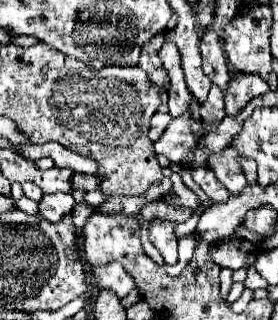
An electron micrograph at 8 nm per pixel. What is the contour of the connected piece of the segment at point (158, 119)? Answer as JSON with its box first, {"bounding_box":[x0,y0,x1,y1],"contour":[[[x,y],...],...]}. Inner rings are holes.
{"bounding_box":[149,112,173,142],"contour":[[[161,112],[153,114],[151,126],[149,126],[149,138],[151,138],[151,142],[157,142],[157,140],[159,140],[159,136],[163,134],[163,130],[169,126],[171,120],[173,120],[173,118],[171,118],[169,114],[161,114]]]}

